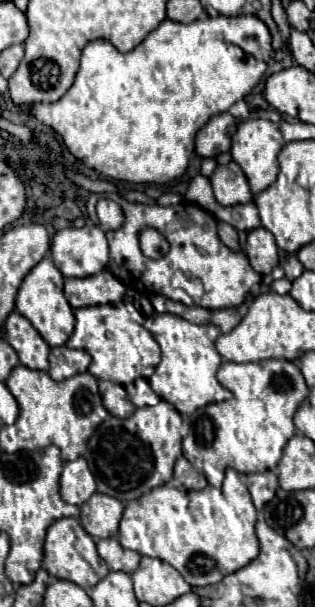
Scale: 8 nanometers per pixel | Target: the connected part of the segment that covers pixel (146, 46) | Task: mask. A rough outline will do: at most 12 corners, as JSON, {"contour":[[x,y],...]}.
{"contour":[[257,16],[83,48],[31,114],[101,176],[179,180],[263,78]]}

